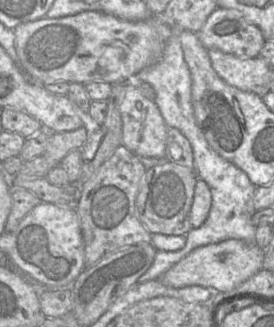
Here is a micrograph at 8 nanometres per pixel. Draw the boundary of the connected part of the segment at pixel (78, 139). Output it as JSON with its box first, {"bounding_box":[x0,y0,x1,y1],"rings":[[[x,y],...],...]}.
{"bounding_box":[42,126,88,167],"rings":[[[85,126],[73,131],[51,133],[42,157],[51,167],[60,164],[61,160],[71,151],[81,149],[88,138]]]}

